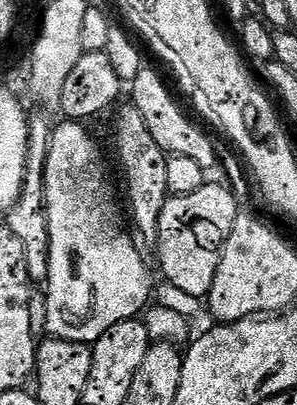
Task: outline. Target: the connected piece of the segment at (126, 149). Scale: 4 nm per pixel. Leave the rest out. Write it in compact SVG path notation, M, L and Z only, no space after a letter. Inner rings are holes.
M133 107L121 109L117 110L117 113L119 112L118 161L122 164L122 177L126 180L124 197L128 202L128 213L132 218L133 228L139 234L142 232L144 236L154 239L158 236L160 213L164 211L167 197L171 196L166 166L168 155L159 147L156 139L152 139L152 131L148 131L148 123L144 123L144 115L140 115L138 109ZM128 200L130 200L130 205Z

